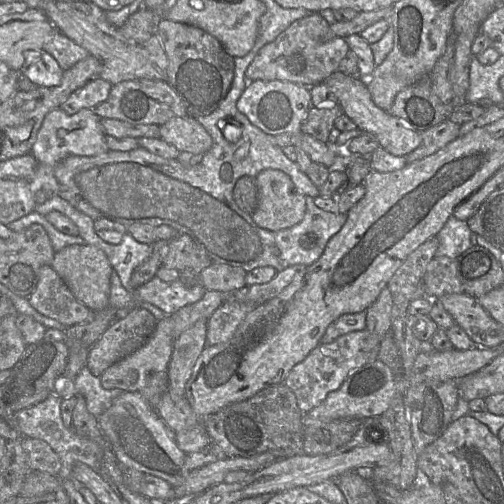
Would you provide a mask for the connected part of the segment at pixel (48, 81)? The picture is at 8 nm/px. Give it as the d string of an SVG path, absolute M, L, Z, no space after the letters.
M44 50L29 55L20 69L20 77L26 77L37 87L51 87L60 83L63 70L57 61Z

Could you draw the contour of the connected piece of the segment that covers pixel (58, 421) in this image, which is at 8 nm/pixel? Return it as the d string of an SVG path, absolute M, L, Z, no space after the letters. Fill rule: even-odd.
M54 393L44 401L18 411L11 420L6 420L20 436L43 440L58 454L61 461L61 470L59 472L61 483L65 479L72 478L72 468L76 462L82 462L98 471L98 466L102 461L101 447L96 442L79 436L73 427L67 428L64 425L61 416L62 400L59 394Z

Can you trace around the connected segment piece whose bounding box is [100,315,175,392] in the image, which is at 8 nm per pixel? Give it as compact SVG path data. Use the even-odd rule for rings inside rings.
M165 315L163 319L157 322L152 336L144 346L103 372L100 377L102 387L107 390L121 389L125 392L137 392L146 386L151 375L168 371L175 341L172 336L172 328L171 318Z

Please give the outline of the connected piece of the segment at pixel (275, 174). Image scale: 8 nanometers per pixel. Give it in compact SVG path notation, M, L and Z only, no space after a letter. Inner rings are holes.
M266 169L257 177L257 206L252 218L257 226L269 231L291 228L300 223L306 212L306 197L300 194L291 178L281 170Z

